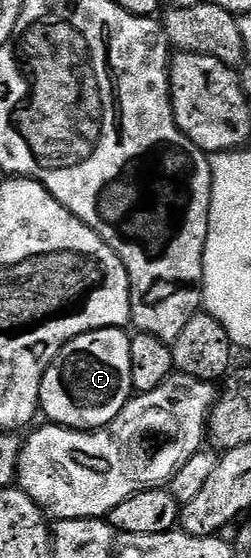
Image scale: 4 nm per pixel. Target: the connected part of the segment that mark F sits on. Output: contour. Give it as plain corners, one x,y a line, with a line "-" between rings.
105,327
99,331
89,331
77,335
60,349
60,353
52,361
52,365
44,373
44,381
40,385
41,414
47,415
51,424
60,427
73,427
75,431
94,431
107,427
130,402
135,394
132,385
132,353
130,352
131,336
120,327

